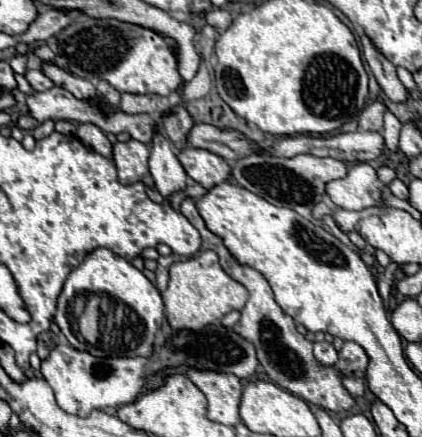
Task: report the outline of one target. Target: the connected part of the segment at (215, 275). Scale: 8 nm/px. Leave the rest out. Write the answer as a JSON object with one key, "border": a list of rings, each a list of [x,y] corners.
{"border":[[[212,250],[198,252],[196,256],[176,262],[170,266],[170,282],[162,292],[162,300],[166,306],[166,318],[172,330],[200,330],[208,324],[218,322],[232,310],[242,310],[248,292],[242,284],[234,282],[218,264],[218,256]]]}

